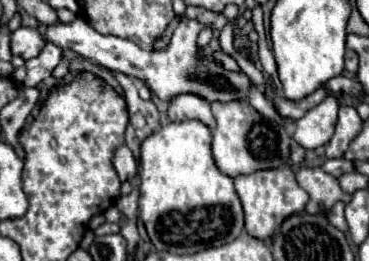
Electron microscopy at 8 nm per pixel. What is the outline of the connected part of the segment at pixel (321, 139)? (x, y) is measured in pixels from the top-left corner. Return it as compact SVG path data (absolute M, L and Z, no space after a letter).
M331 94L323 98L321 104L311 108L303 118L295 122L297 130L293 134L295 142L299 142L305 150L319 148L331 140L335 124L337 124L337 110L339 110L339 100Z

